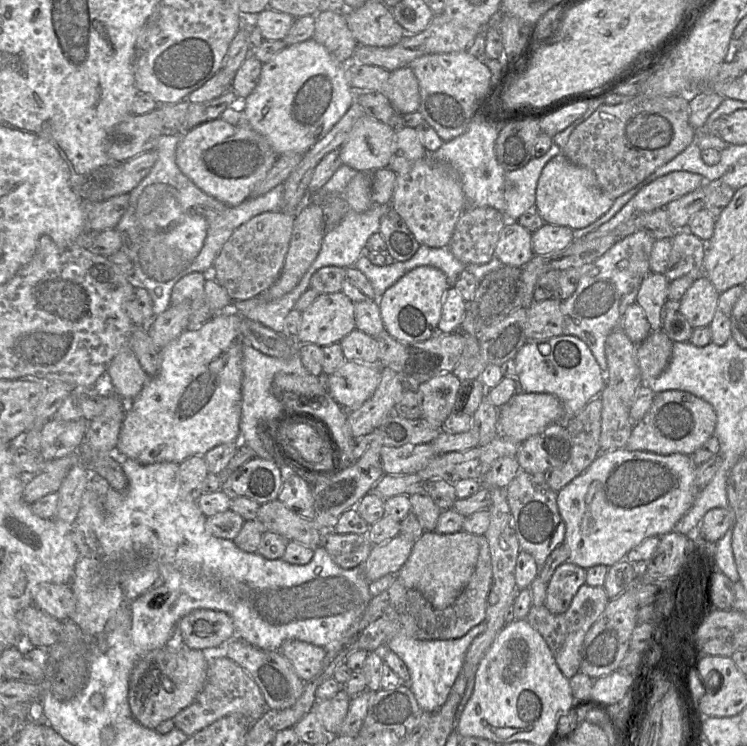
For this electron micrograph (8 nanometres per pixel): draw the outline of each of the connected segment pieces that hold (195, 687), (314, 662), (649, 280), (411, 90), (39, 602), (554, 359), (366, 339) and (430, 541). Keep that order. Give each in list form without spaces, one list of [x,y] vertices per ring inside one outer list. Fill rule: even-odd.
[[[173,637],[166,646],[137,660],[128,684],[128,702],[133,717],[150,729],[155,729],[164,720],[172,720],[200,693],[209,665],[210,659],[203,651],[190,649]]]
[[[286,640],[278,650],[291,663],[298,677],[308,682],[324,667],[326,649],[300,640]]]
[[[650,272],[638,289],[635,303],[643,309],[651,331],[662,330],[662,309],[668,299],[669,282],[664,274]]]
[[[409,66],[390,72],[382,93],[402,115],[416,112],[419,108],[419,84]]]
[[[45,582],[38,586],[34,605],[57,620],[63,621],[74,611],[76,600],[69,585]]]
[[[570,334],[527,341],[513,360],[516,368],[515,379],[520,385],[520,391],[556,396],[564,406],[566,417],[579,413],[589,401],[599,397],[605,387],[605,372],[601,370],[588,345]],[[541,343],[550,345],[547,355],[539,352],[538,345]]]
[[[354,329],[339,344],[345,361],[378,364],[378,343],[374,337]]]
[[[463,530],[453,534],[440,534],[424,531],[414,542],[411,554],[405,564],[395,575],[407,588],[418,590],[437,609],[451,605],[469,582],[479,555],[478,536]]]

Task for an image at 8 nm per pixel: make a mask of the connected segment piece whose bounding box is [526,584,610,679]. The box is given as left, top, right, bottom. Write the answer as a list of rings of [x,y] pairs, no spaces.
[[[583,584],[573,597],[567,611],[562,614],[551,613],[545,605],[532,605],[530,608],[527,621],[544,638],[566,678],[570,679],[580,671],[581,648],[585,635],[599,619],[609,601],[603,586]]]

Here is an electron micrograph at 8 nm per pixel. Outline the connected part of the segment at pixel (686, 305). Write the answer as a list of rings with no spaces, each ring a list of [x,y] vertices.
[[[701,275],[680,299],[680,311],[693,329],[709,327],[720,293],[707,276]]]

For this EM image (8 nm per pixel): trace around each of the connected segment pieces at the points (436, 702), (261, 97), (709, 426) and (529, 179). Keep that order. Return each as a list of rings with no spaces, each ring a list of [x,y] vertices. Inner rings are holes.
[[[484,621],[457,639],[418,640],[406,636],[397,636],[386,643],[385,649],[393,651],[406,665],[410,675],[409,687],[423,711],[434,713],[446,702],[462,668],[470,644],[485,630],[486,623]]]
[[[309,39],[300,43],[287,45],[284,49],[279,51],[271,60],[262,64],[260,77],[258,83],[251,94],[241,100],[241,103],[236,107],[241,107],[247,116],[248,125],[263,135],[275,153],[279,156],[286,152],[294,152],[299,154],[306,153],[317,141],[325,136],[330,129],[339,121],[339,119],[349,109],[351,104],[356,99],[356,93],[353,91],[346,78],[346,64],[340,63],[335,60],[328,50],[314,39]]]
[[[666,390],[655,395],[648,412],[634,424],[625,449],[690,456],[713,436],[716,422],[716,412],[705,400],[686,391]]]
[[[552,143],[541,157],[532,157],[522,168],[506,171],[504,176],[505,215],[510,221],[517,219],[529,208],[535,206],[536,187],[541,171],[549,160],[562,153]]]

